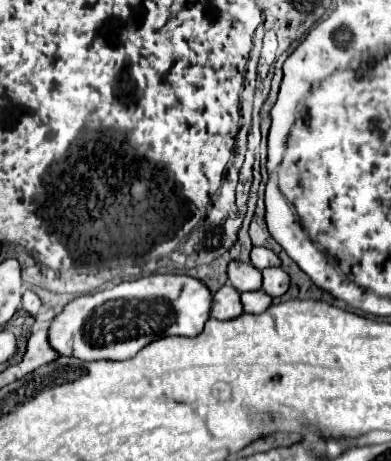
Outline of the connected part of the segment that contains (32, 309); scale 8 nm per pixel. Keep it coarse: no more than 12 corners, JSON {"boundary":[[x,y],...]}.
{"boundary":[[34,291],[22,295],[22,309],[36,317],[40,299]]}

